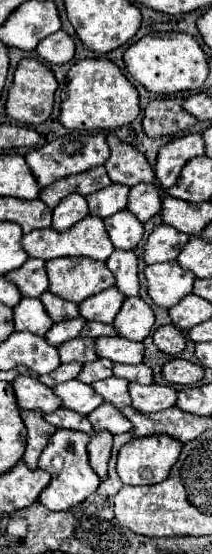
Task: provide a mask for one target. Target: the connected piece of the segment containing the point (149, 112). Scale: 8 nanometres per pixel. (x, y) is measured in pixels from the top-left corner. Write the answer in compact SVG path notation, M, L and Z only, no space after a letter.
M166 97L154 99L148 103L144 111L144 131L148 137L162 137L162 135L176 135L188 127L192 127L196 119L184 111L180 97Z

